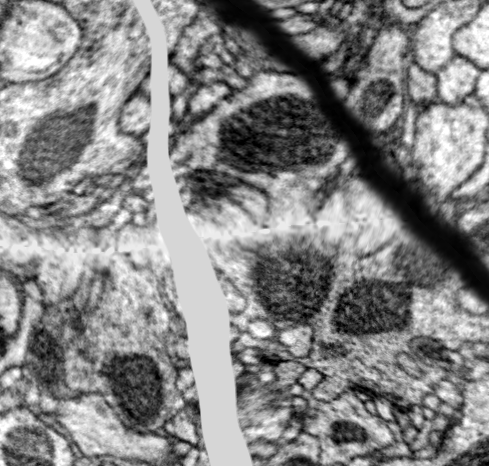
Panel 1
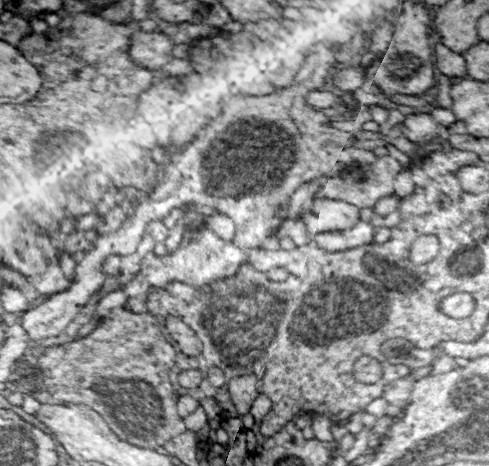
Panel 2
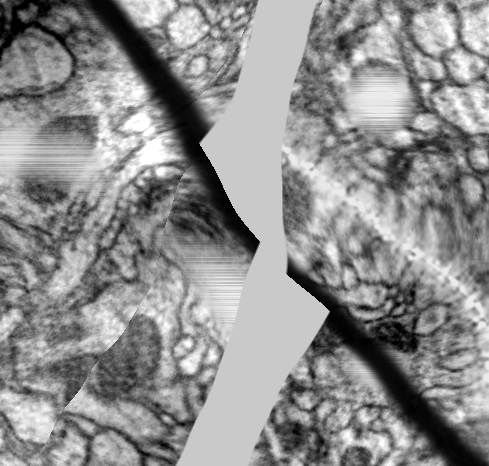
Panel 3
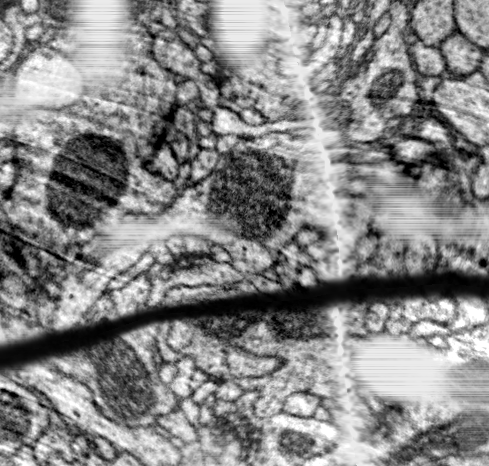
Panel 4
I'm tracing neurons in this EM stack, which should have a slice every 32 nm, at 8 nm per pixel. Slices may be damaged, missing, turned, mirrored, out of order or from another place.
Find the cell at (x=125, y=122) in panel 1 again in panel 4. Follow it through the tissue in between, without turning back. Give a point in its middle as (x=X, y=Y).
(x=165, y=162)

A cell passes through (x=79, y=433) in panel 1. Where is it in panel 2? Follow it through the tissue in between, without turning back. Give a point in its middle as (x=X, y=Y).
(x=83, y=433)

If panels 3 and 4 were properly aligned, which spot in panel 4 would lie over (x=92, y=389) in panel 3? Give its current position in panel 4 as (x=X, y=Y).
(x=103, y=408)

